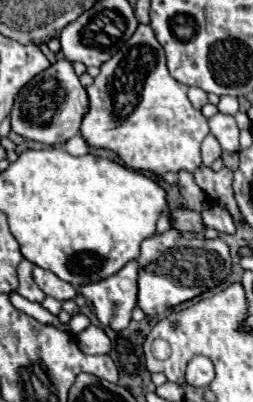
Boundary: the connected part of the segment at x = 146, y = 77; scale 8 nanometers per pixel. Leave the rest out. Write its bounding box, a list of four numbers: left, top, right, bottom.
[80,24,210,176]

